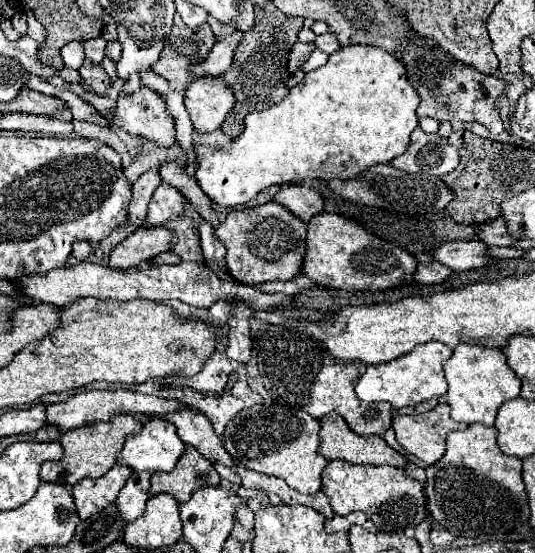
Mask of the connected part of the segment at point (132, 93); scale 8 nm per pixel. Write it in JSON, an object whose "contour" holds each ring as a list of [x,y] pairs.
{"contour":[[[132,73],[128,77],[128,81],[124,83],[124,87],[118,95],[116,115],[114,115],[114,119],[108,119],[108,123],[126,129],[132,135],[142,135],[160,147],[172,147],[176,143],[176,127],[174,127],[172,115],[168,113],[168,109],[164,105],[164,99],[160,97],[160,93],[148,89],[140,81],[140,73]]]}

